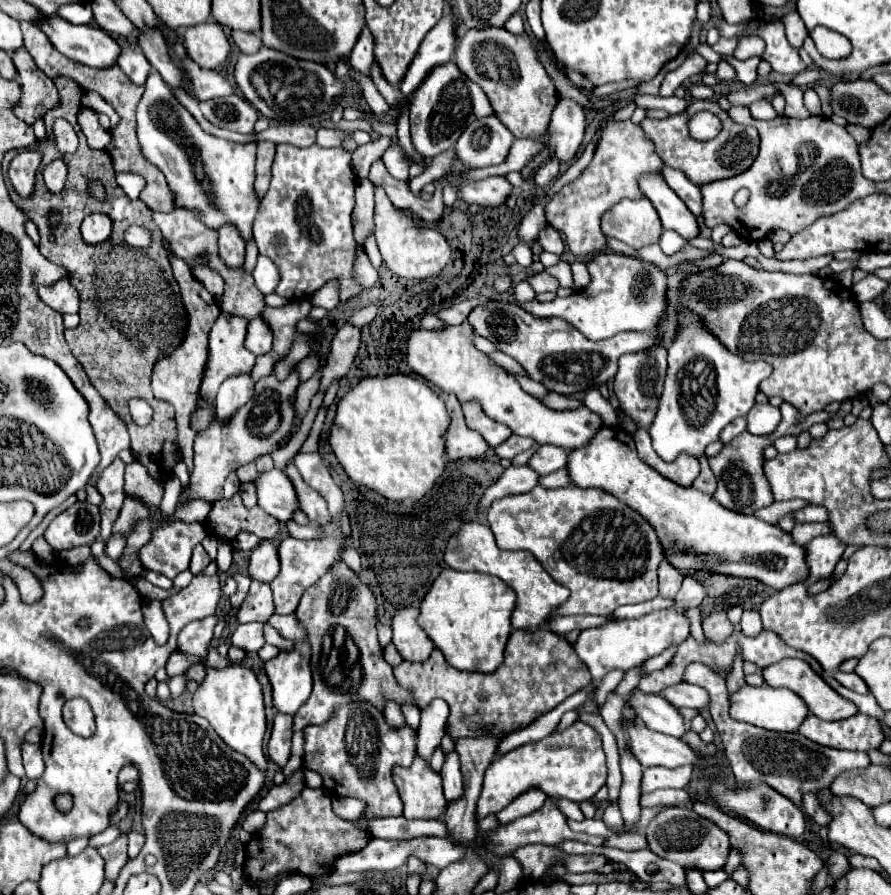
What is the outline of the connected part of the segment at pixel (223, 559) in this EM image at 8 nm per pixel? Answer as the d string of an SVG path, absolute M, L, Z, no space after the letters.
M218 537L217 540L218 549L216 562L218 569L223 573L227 573L232 563L232 546L230 541L225 541L228 539L224 537Z

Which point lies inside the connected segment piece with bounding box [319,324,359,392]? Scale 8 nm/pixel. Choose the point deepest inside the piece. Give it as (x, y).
(344, 346)

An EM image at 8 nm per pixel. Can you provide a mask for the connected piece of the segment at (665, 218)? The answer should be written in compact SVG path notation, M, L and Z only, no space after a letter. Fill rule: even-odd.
M653 174L643 176L641 190L659 212L659 218L665 230L675 230L685 240L693 240L699 236L697 218L685 208L685 202L679 200L679 196L665 184L663 178L653 176Z

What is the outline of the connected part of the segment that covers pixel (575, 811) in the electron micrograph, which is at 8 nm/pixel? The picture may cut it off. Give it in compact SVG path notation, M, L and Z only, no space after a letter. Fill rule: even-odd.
M559 800L557 804L559 804L561 812L563 812L569 820L577 820L577 822L583 822L583 820L585 820L579 804L575 804L575 802L571 802L571 800Z

